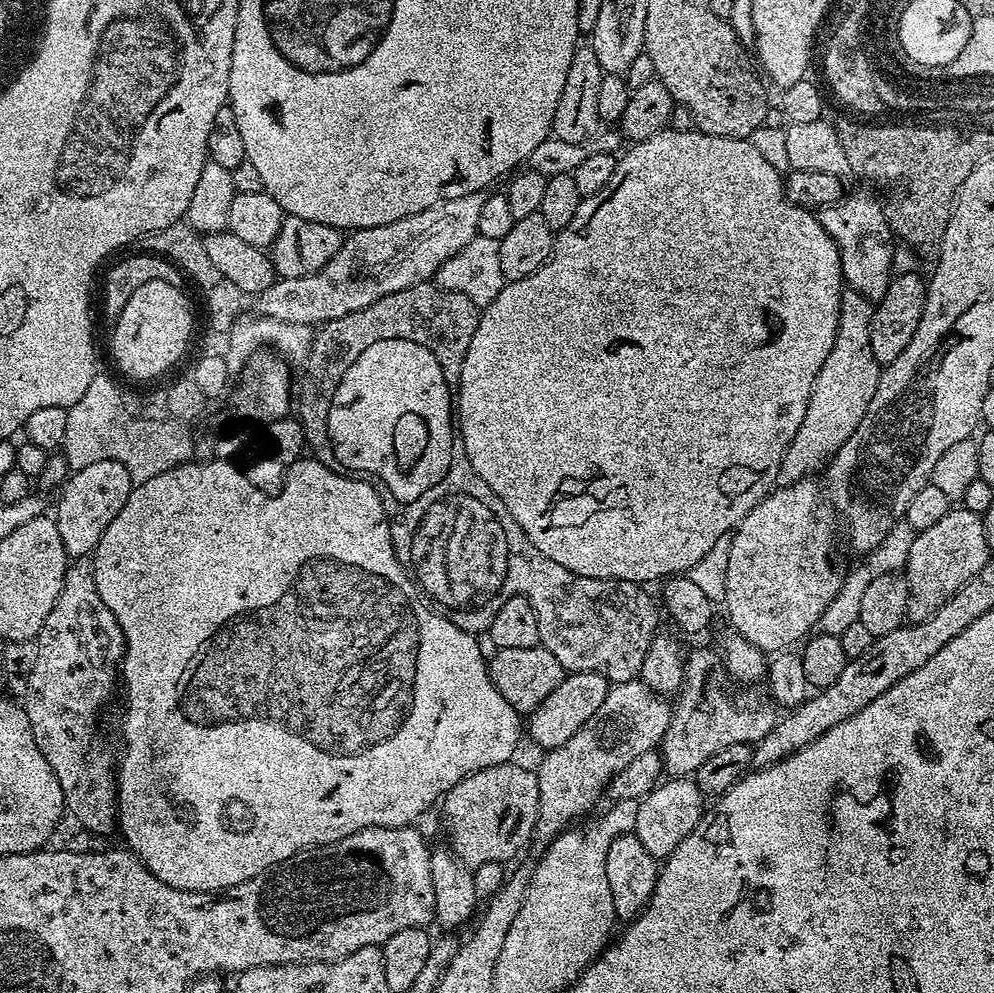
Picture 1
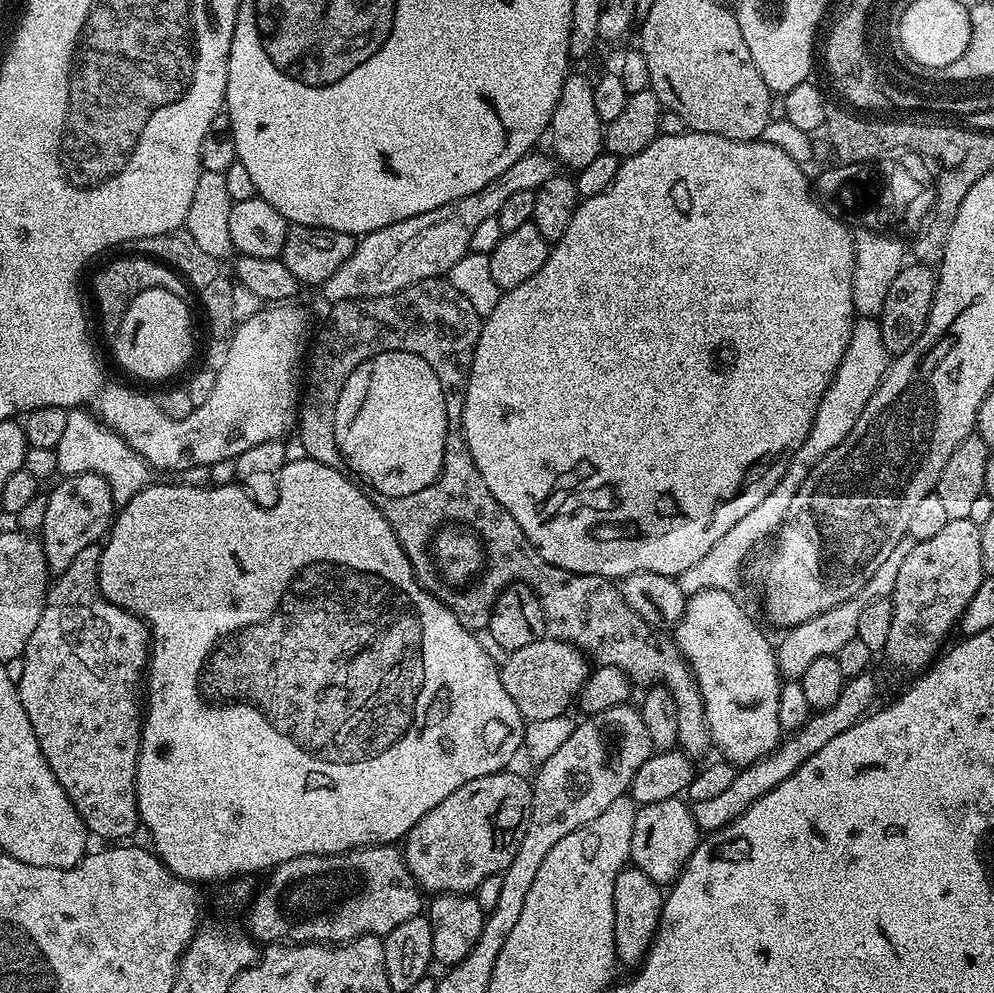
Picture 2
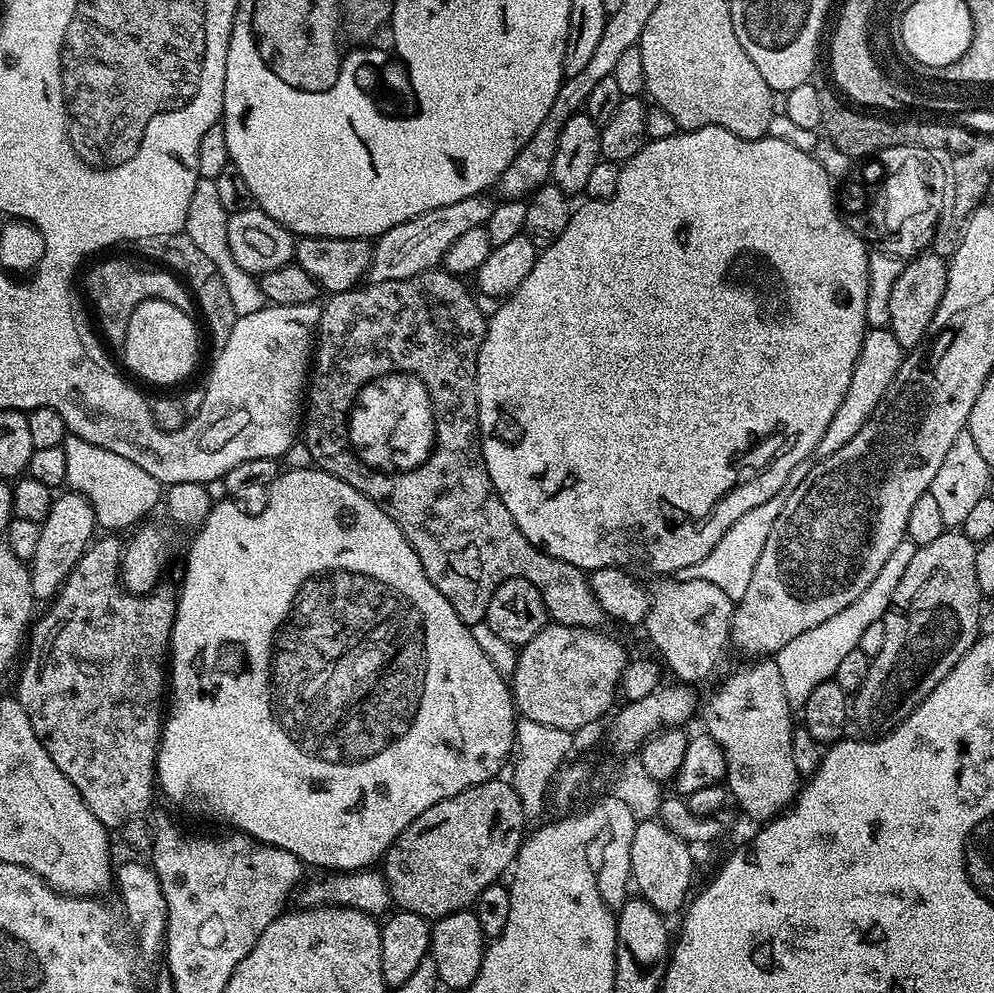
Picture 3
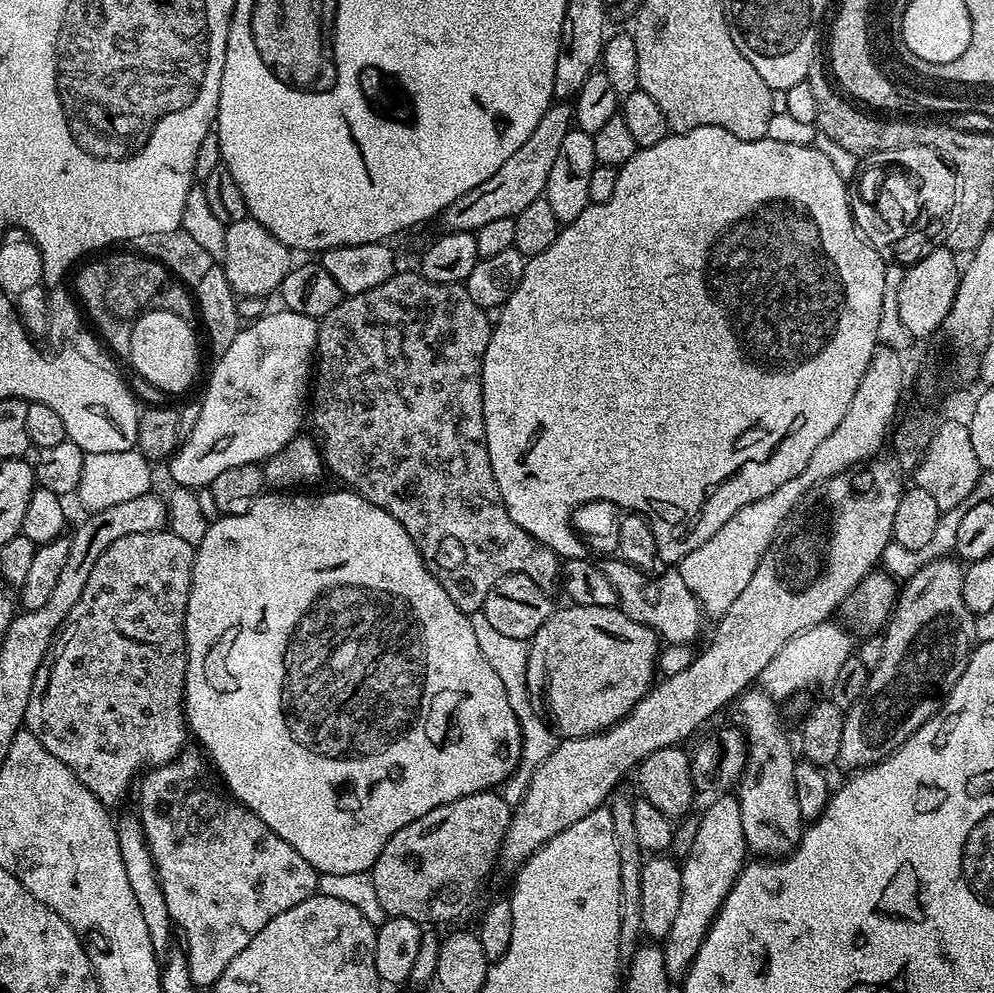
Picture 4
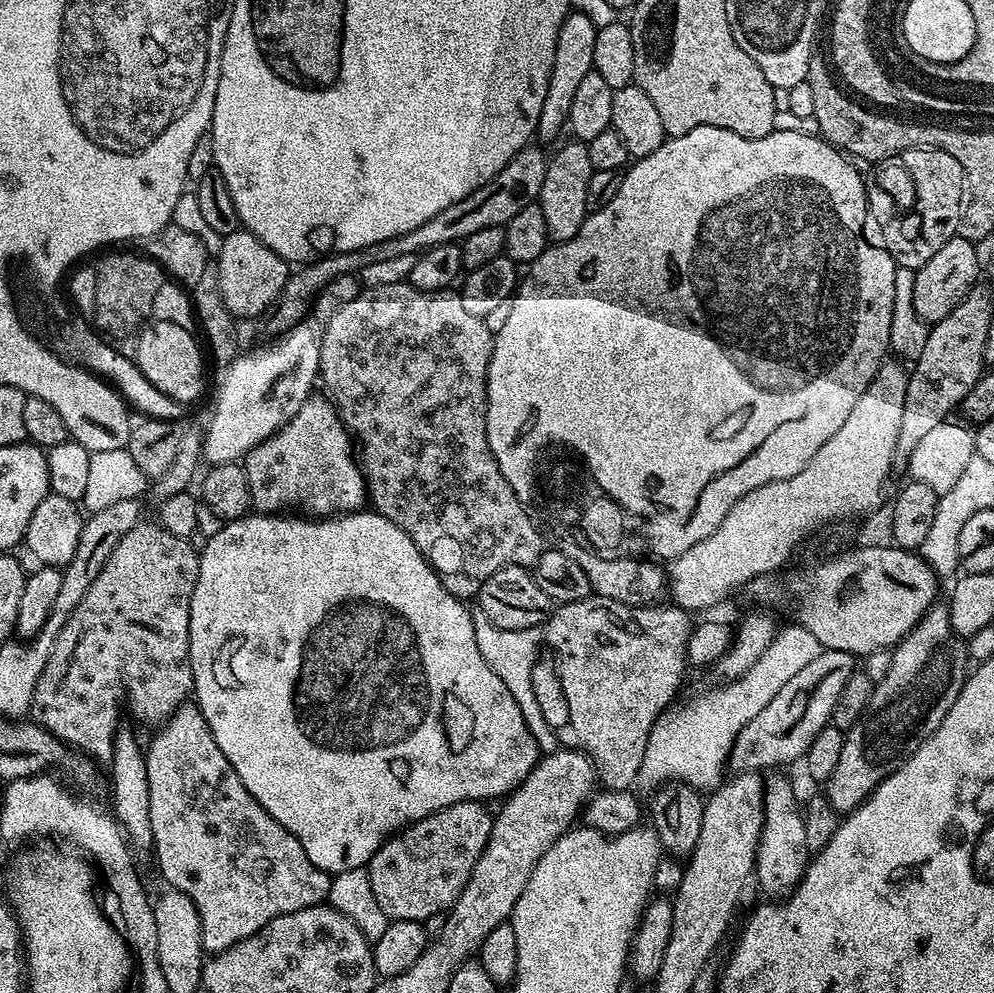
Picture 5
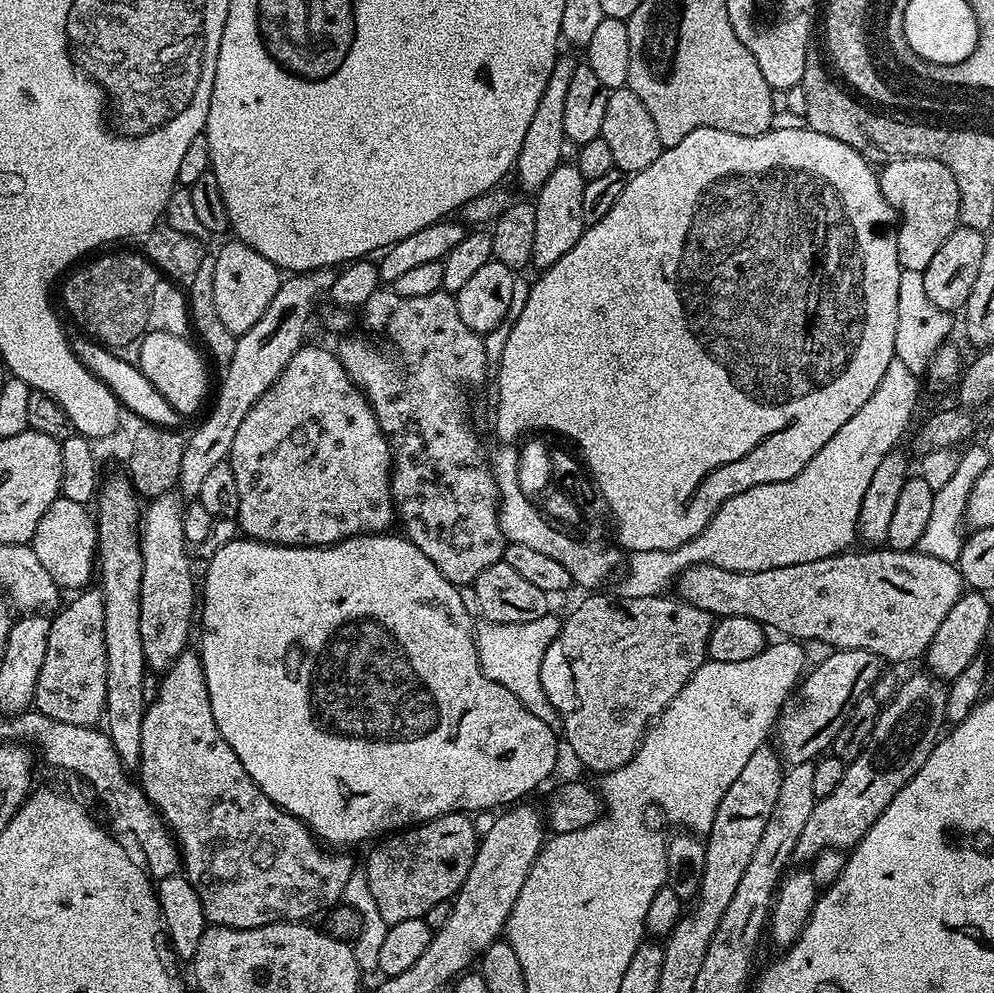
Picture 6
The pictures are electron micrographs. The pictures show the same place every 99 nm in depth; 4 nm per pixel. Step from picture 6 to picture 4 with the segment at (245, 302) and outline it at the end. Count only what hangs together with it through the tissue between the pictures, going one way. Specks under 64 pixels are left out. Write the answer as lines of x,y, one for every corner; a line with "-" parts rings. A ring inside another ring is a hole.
251,218
242,222
234,222
224,229
224,241
226,250
222,267
230,286
240,298
268,298
268,295
279,289
282,278
286,278
288,271
294,267
294,256
290,249
266,226
262,226
257,220

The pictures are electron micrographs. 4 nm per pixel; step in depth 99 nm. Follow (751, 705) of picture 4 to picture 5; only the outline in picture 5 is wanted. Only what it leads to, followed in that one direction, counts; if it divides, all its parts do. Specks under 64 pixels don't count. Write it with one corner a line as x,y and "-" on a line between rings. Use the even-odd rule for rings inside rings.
772,774
764,780
764,825
760,835
760,844
756,848
756,867
754,869
755,883
760,883
760,888
768,898
786,898
797,888
808,866
810,851
806,844
806,826
801,815
801,805
796,805
796,792
792,784
784,776

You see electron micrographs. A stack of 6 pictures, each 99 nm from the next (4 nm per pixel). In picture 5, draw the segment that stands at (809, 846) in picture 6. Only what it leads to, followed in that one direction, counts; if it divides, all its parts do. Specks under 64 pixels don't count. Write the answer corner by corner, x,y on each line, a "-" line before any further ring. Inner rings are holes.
933,606
929,608
928,613
923,616
914,626
914,630
910,630
910,634
906,634
906,638
902,638
900,643
896,645
892,652
892,665
890,670
886,670
886,678
875,681
875,688
872,697
869,700
868,707
863,709
863,713
859,720
849,729
847,729
844,737
844,745
842,746
842,754
838,758
838,766
834,766
834,774
830,774
830,778
826,782
826,795
830,806
837,814
847,814
853,812
858,805
871,794
882,781
889,776
890,773
896,771
905,760
911,756
914,750
918,750
918,746
926,738
930,738
930,734
934,734
934,730
938,730
938,726
942,722
942,718
946,718
946,714
950,710
950,706
954,706
954,702
958,698
958,694
964,688
964,681
970,672
970,664
968,668
968,648
963,639
957,636
956,631
952,629
952,623
948,620
948,609
944,606

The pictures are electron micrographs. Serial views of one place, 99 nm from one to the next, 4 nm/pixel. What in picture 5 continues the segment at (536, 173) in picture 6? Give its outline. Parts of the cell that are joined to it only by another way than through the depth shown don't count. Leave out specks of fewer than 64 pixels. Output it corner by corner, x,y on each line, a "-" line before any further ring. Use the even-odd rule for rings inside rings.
575,10
569,11
568,17
558,30
558,46
554,46
554,66
550,70
550,82
546,86
546,98
542,102
542,114
536,127
539,139
552,140
560,131
565,131
570,114
570,106
574,103
574,94
586,74
593,72
594,38
596,24
586,18
586,14

